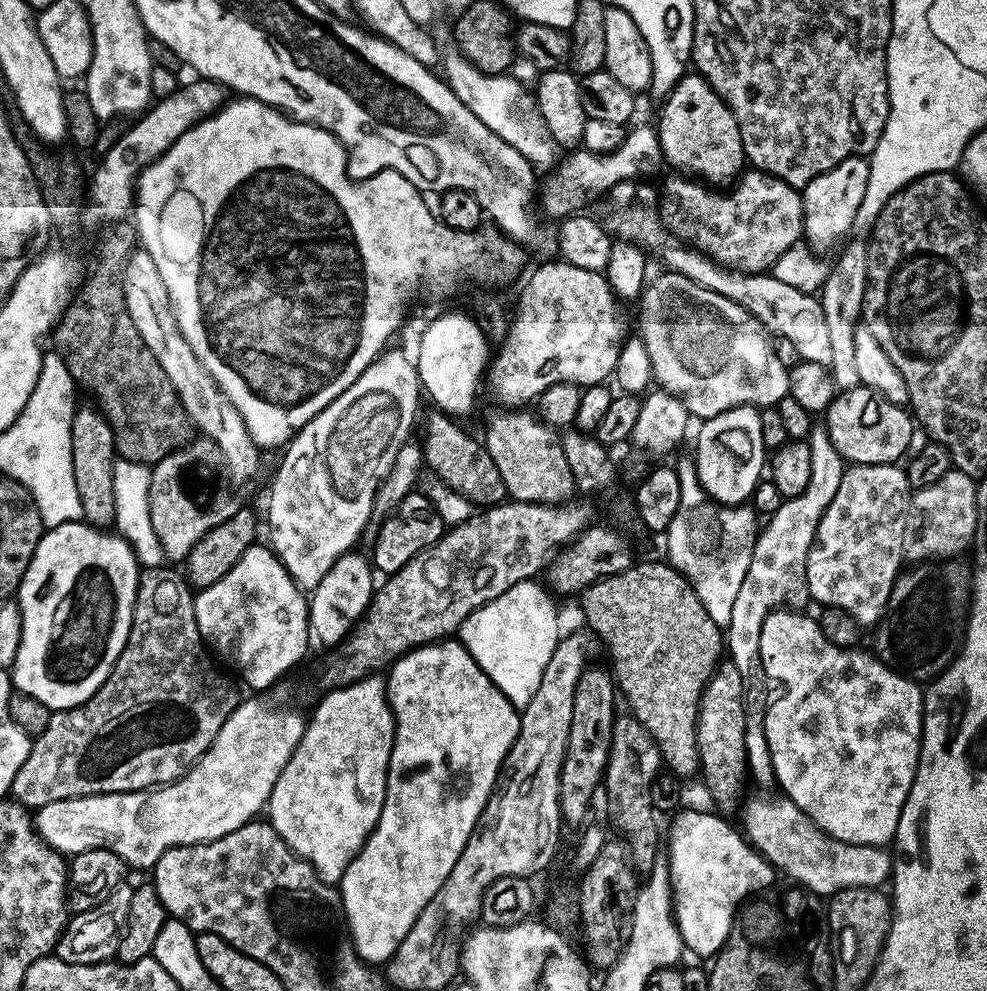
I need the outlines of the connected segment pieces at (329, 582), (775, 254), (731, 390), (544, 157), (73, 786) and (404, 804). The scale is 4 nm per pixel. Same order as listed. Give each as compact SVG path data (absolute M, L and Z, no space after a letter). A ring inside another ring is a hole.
M353 550L346 556L339 556L326 570L326 578L311 589L308 602L308 626L313 637L316 636L324 644L339 645L356 627L358 621L368 610L368 603L374 595L374 568L367 555L359 556L359 551Z
M745 171L731 190L713 190L687 174L668 175L672 176L663 177L664 192L672 200L664 200L658 207L660 220L675 239L703 252L720 267L732 272L764 274L790 246L801 243L803 195L768 172Z
M661 271L656 281L649 283L638 297L640 331L653 366L655 383L665 392L679 396L689 417L703 422L743 404L775 406L788 395L788 369L778 362L772 340L763 324L748 309L730 302L722 294L703 288L698 282L677 272Z
M449 50L442 56L443 79L448 88L454 90L454 94L474 115L485 124L502 142L514 146L518 154L522 154L537 169L548 170L557 163L558 145L550 136L550 130L546 130L546 122L541 118L531 103L524 101L524 92L520 89L518 81L512 74L491 76L482 70L478 70L462 53Z
M172 566L159 568L145 568L140 573L140 581L136 587L136 601L132 611L132 625L130 634L126 638L126 646L122 654L114 662L106 682L86 702L82 702L75 708L66 708L53 711L50 718L50 726L40 736L32 740L32 748L28 752L26 762L22 762L22 770L14 774L11 795L17 804L24 805L29 810L35 810L46 806L52 800L65 800L66 798L78 798L79 796L93 796L94 794L114 794L115 792L142 792L151 790L161 784L172 784L178 777L184 775L195 764L197 758L206 751L214 742L218 730L222 730L222 722L230 718L230 714L236 709L238 695L236 688L212 665L213 657L200 636L198 622L194 614L194 592L187 579L180 576Z
M445 638L436 641L435 644L424 644L421 648L414 648L400 657L387 669L386 687L388 690L388 705L392 708L392 716L396 720L396 736L392 739L392 753L388 763L388 777L386 778L386 798L382 806L382 814L374 826L374 830L366 838L362 850L346 866L346 874L342 874L338 885L340 900L344 904L344 917L348 920L348 934L352 938L352 945L356 947L356 953L366 964L373 966L387 965L393 954L398 950L398 946L410 934L410 926L418 922L418 914L426 910L426 902L442 890L442 882L450 878L450 870L454 870L454 862L462 854L486 802L490 798L493 788L496 786L498 773L503 769L504 759L508 757L508 752L514 746L514 738L518 738L520 729L520 712L514 705L490 682L490 678L474 662L474 658L466 650L466 646L461 644L459 639Z

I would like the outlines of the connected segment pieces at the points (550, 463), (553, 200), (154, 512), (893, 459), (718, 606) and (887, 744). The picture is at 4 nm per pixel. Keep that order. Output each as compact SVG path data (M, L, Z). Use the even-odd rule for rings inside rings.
M496 410L488 420L488 429L482 435L482 443L490 457L494 460L505 483L507 495L513 500L534 502L535 504L566 504L577 495L576 476L570 470L570 462L566 462L566 450L562 450L562 442L557 429L544 423L535 411L528 410Z
M640 124L637 128L629 127L624 133L624 141L613 152L590 152L587 150L572 150L567 153L568 160L561 159L554 170L539 185L538 204L548 216L564 218L579 211L582 198L588 193L607 194L615 183L623 180L636 180L640 175L661 175L660 168L665 167L660 134L655 127ZM541 187L541 188L540 188ZM541 192L541 196L540 196ZM541 204L541 205L540 205Z
M201 435L151 465L151 470L148 505L154 534L158 534L158 542L162 542L162 550L169 561L187 561L198 538L226 522L237 510L237 501L232 501L232 492L228 489L230 477L226 458L209 436Z
M861 386L840 392L828 407L826 419L830 442L834 442L834 450L849 465L895 464L905 459L914 427L913 417L907 407L890 402L873 388Z
M691 459L678 464L676 473L678 482L682 482L682 499L678 501L678 511L666 533L666 556L677 571L688 577L696 588L702 606L706 606L706 614L710 614L710 618L714 618L718 627L724 630L730 622L730 614L734 610L738 590L746 578L746 570L750 570L758 516L751 507L718 504L710 499L698 482L696 466ZM711 548L721 548L728 556L692 556L692 552L708 552Z
M787 606L775 608L762 622L760 635L760 666L763 675L769 676L774 683L780 684L780 693L768 704L764 712L764 728L762 735L770 746L770 760L774 766L776 784L779 791L794 802L808 817L826 834L838 838L842 842L861 844L862 846L888 846L893 843L898 818L906 798L910 794L910 786L916 777L916 767L920 757L920 740L924 737L924 692L917 681L901 676L892 668L887 668L875 655L867 656L853 648L840 648L830 643L820 629L819 619L803 616L800 610Z

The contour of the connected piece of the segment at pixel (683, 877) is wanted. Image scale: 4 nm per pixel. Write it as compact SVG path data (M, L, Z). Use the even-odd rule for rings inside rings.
M686 808L675 813L672 833L666 836L666 867L672 879L672 906L685 949L696 956L712 958L723 948L740 905L753 894L763 893L760 892L763 888L771 886L774 869L737 829L736 833L722 817L715 816L720 814L715 811L695 812L692 808Z

